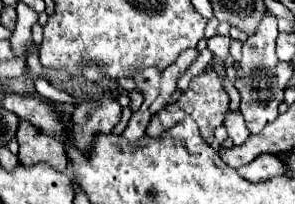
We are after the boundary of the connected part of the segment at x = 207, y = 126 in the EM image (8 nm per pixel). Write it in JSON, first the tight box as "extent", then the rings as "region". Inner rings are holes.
{"extent":[147,72,229,144],"region":[[[203,72],[203,74],[199,74],[199,76],[189,84],[189,90],[181,96],[181,100],[179,100],[177,104],[173,104],[173,106],[165,108],[165,112],[159,112],[159,114],[153,116],[153,120],[151,120],[149,126],[147,126],[147,134],[149,134],[149,136],[157,136],[157,134],[159,134],[161,130],[165,130],[165,126],[169,124],[169,122],[167,122],[169,116],[173,118],[173,116],[177,114],[177,116],[181,118],[183,114],[187,114],[187,116],[193,116],[193,118],[197,120],[203,140],[207,140],[207,142],[211,144],[211,142],[215,142],[215,138],[213,138],[215,128],[221,126],[221,122],[223,122],[223,118],[225,118],[227,112],[229,112],[229,94],[227,94],[225,88],[223,88],[221,76],[219,76],[217,72]]]}

